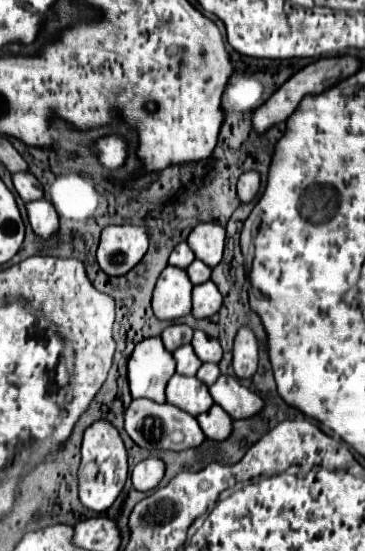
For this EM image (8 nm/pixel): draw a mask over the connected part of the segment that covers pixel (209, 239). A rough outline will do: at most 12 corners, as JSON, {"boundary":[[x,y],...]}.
{"boundary":[[199,223],[187,245],[205,265],[223,257],[225,229]]}

